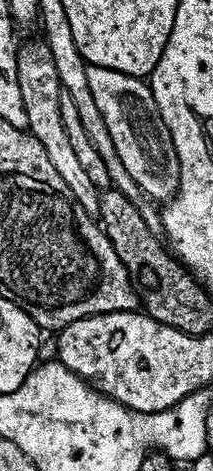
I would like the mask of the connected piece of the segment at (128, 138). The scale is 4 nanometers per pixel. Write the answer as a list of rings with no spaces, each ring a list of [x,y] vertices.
[[[91,64],[88,67],[88,86],[108,126],[108,134],[112,134],[112,143],[116,145],[116,154],[120,154],[120,162],[124,162],[124,170],[132,174],[142,191],[155,202],[168,202],[177,196],[180,162],[172,146],[172,134],[168,134],[160,118],[149,83],[137,76]]]

